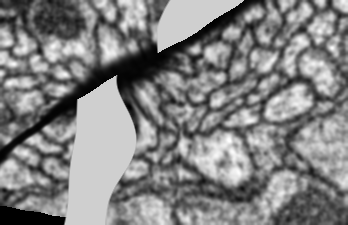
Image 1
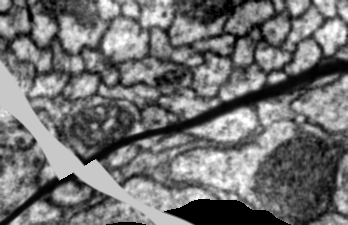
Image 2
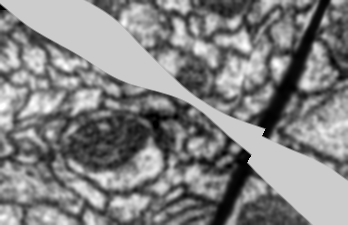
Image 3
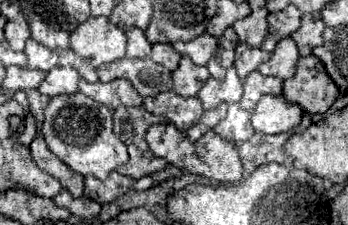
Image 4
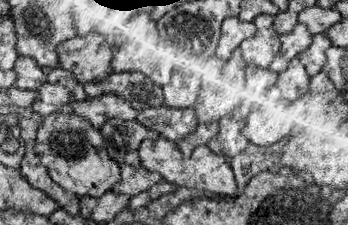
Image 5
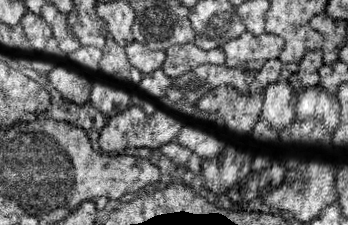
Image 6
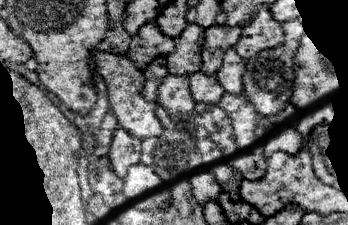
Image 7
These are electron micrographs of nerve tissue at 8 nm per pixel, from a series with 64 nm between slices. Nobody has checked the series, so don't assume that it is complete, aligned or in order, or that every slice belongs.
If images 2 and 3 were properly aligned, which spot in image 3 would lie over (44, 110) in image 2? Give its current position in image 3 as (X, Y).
(33, 130)

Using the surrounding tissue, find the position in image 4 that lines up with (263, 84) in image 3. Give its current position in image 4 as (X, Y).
(227, 69)

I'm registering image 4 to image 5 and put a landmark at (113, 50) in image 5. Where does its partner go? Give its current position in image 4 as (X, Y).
(123, 35)

